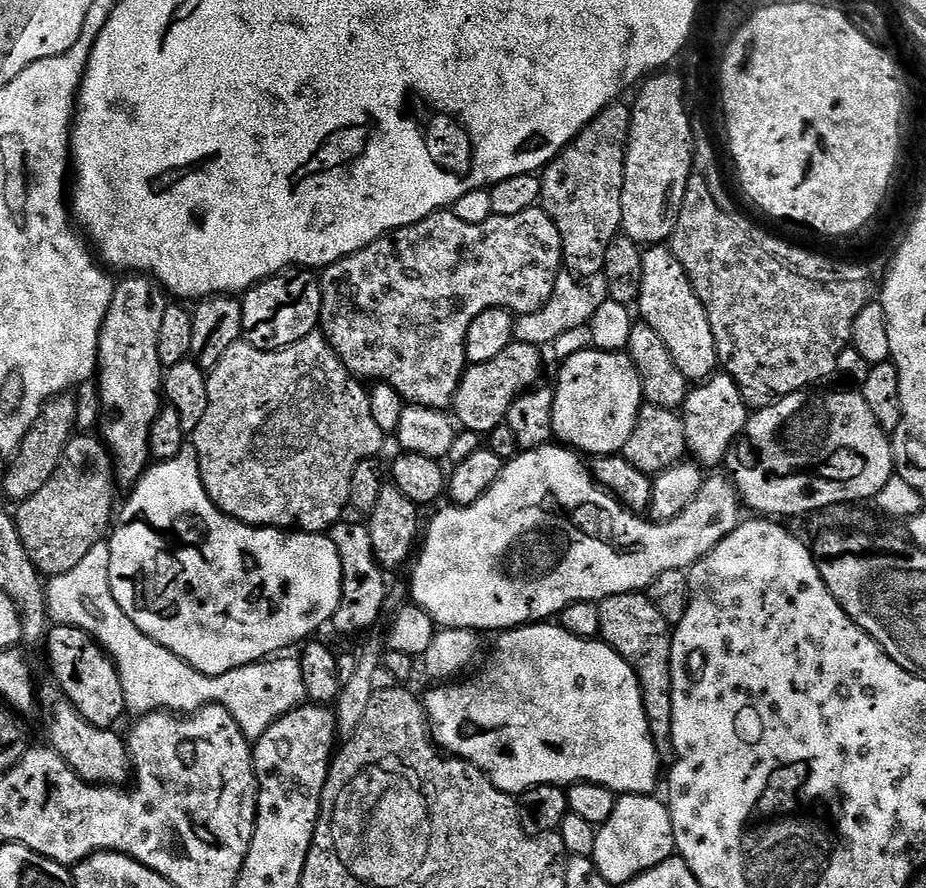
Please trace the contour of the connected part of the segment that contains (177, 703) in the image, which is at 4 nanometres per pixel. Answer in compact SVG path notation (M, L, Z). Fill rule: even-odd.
M101 542L90 546L90 551L74 570L66 570L66 574L58 574L51 577L46 584L46 599L48 602L48 615L53 625L68 624L72 628L80 628L83 632L96 639L96 643L112 657L112 663L115 664L122 690L124 691L124 706L129 713L147 714L153 710L167 710L173 714L187 714L196 712L199 708L205 708L207 704L220 704L238 722L242 734L250 742L259 740L278 718L285 716L290 710L300 707L308 700L306 694L306 682L302 682L302 666L299 659L288 657L288 654L280 654L275 658L259 660L256 664L247 664L241 668L230 670L221 676L207 676L194 666L187 664L182 658L178 658L170 650L166 650L158 642L154 642L114 602L114 594L110 590L110 546L107 542Z

